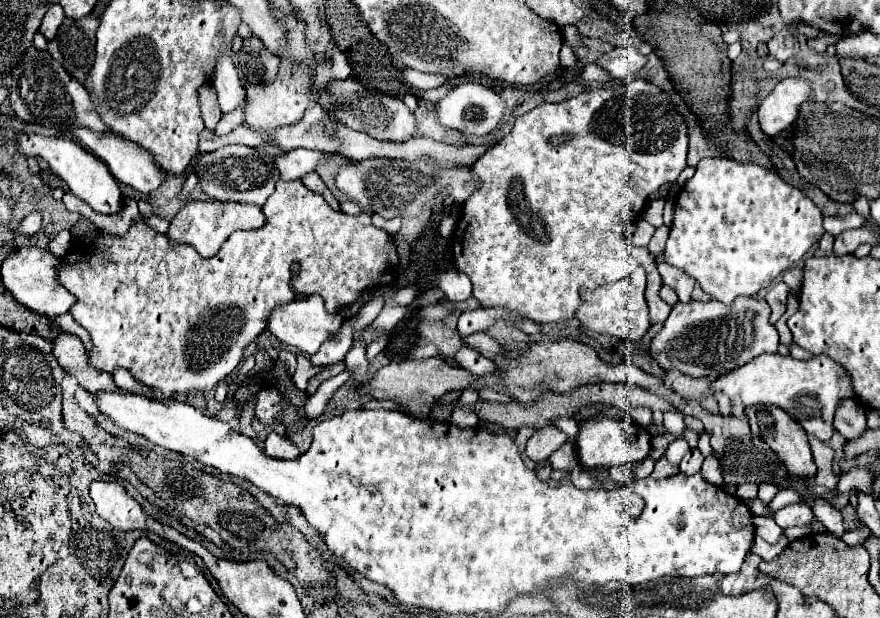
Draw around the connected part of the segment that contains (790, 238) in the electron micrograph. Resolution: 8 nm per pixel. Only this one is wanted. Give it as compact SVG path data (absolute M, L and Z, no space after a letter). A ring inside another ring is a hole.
M707 157L707 159L699 161L695 175L685 183L685 187L681 187L681 191L675 199L675 217L673 217L673 223L671 223L671 235L669 235L667 245L665 245L665 257L671 265L675 265L675 267L683 269L687 275L691 275L701 285L701 289L705 293L709 293L713 299L729 305L739 295L755 297L761 289L769 287L783 271L791 269L823 237L823 233L825 233L823 231L823 213L819 211L819 207L803 191L785 183L775 171L771 171L767 167L761 167L761 165L741 165L741 163L729 161L725 157Z

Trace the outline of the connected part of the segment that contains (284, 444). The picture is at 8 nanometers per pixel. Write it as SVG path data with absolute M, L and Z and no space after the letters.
M271 433L265 439L265 455L273 457L273 459L295 459L299 457L299 449L285 437Z

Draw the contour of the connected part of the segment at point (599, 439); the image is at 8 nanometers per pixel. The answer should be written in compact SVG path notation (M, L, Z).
M591 419L581 423L575 445L577 445L579 463L587 469L593 469L593 467L611 469L615 465L637 463L645 459L645 455L651 449L649 435L645 429L637 427L633 421L617 421L617 419Z

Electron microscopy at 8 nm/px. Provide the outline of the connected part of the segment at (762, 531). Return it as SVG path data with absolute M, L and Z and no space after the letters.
M753 513L753 527L755 527L755 535L759 535L761 539L765 539L771 545L775 545L779 541L779 537L783 535L783 529L771 517Z

